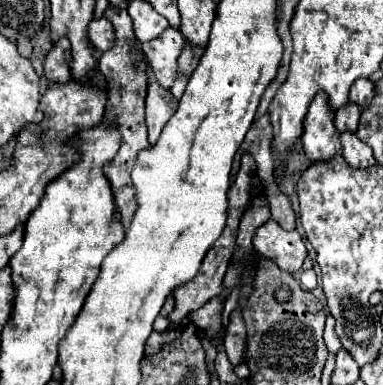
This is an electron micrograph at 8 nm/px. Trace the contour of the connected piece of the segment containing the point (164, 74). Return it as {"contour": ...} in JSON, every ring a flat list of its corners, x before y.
{"contour":[[171,28,165,30,161,38,143,44,143,52,153,70,153,76,163,88,169,88,177,78,177,58,183,46,185,46,185,38,181,36,181,32,175,32]]}

